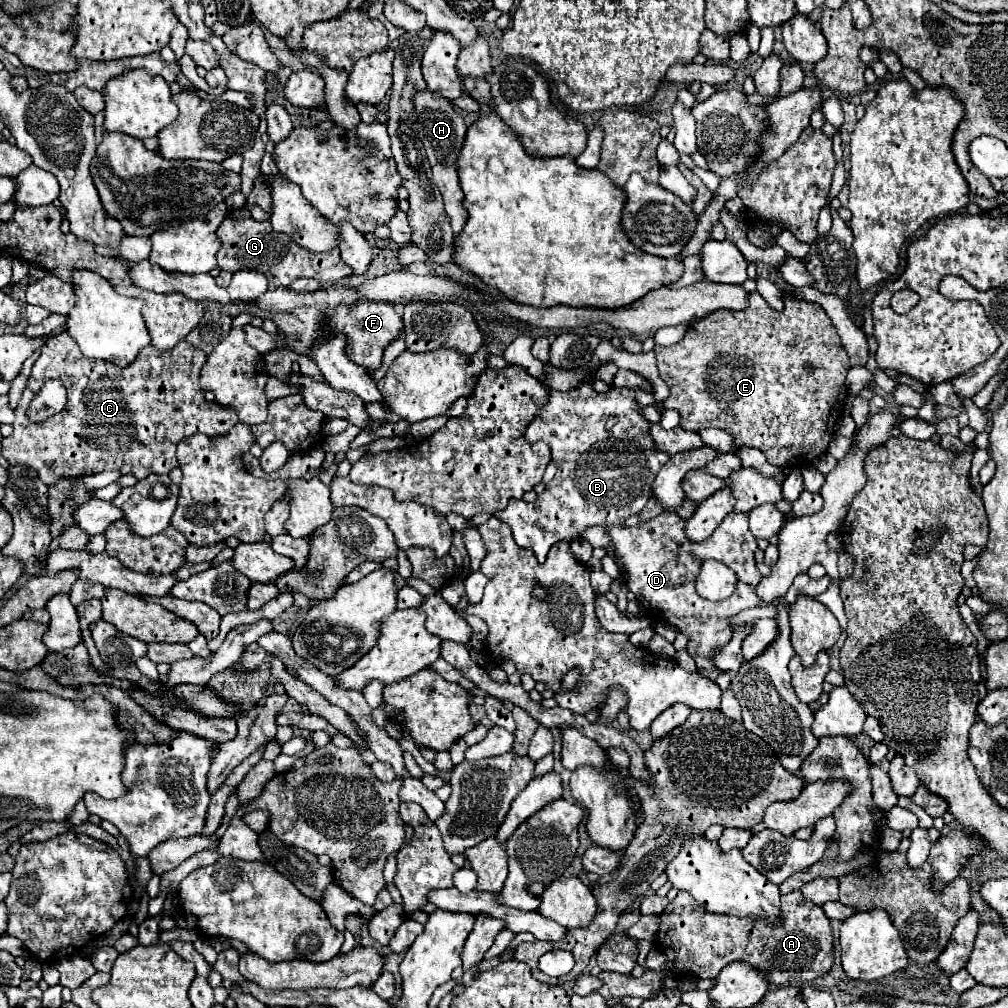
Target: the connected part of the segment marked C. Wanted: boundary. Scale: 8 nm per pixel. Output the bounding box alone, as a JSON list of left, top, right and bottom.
[1,331,239,485]

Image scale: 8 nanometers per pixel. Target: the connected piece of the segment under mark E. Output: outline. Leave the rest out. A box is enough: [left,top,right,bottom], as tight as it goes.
[655,291,849,467]

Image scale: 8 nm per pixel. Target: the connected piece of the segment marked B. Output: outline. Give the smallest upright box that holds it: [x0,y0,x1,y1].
[497,383,669,563]

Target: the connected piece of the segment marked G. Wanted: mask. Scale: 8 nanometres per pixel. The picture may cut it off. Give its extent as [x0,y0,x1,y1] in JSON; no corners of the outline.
[217,175,353,289]

